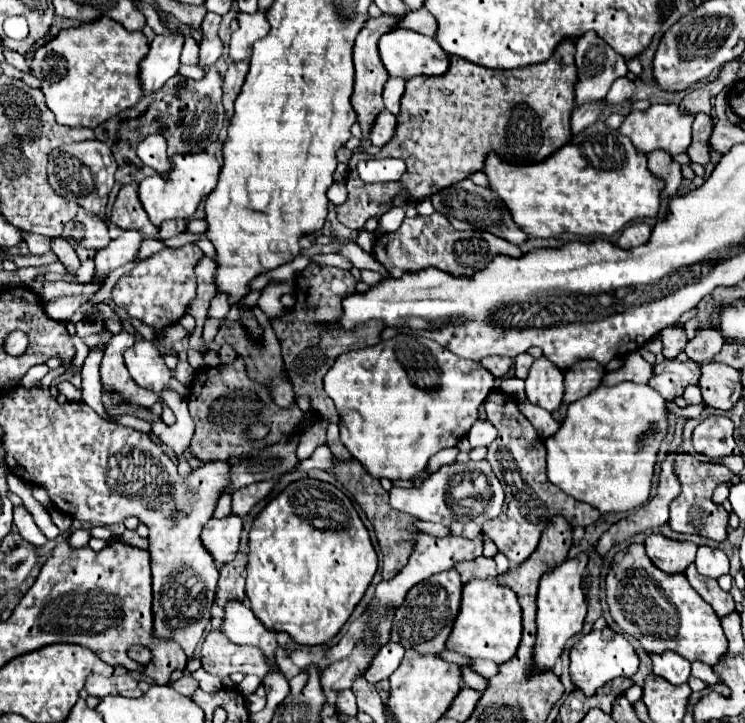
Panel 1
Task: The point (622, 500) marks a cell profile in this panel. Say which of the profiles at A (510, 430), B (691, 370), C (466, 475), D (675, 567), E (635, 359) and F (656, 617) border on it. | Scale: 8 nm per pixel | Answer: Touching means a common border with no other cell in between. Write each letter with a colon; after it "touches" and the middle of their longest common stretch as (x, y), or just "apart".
A: touches (562, 489)
B: touches (656, 391)
C: apart
D: apart
E: touches (623, 381)
F: apart

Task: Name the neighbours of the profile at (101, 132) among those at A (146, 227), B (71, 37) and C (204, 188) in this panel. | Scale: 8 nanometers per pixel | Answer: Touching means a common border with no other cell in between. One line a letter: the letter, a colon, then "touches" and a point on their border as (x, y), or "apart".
A: touches (131, 183)
B: touches (119, 111)
C: touches (187, 153)

